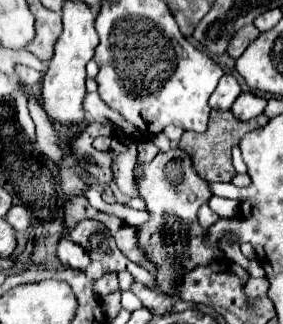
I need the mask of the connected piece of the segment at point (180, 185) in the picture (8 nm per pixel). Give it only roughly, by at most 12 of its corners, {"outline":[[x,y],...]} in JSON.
{"outline":[[185,150],[141,166],[139,244],[161,290],[223,254],[197,210],[213,196]]}

